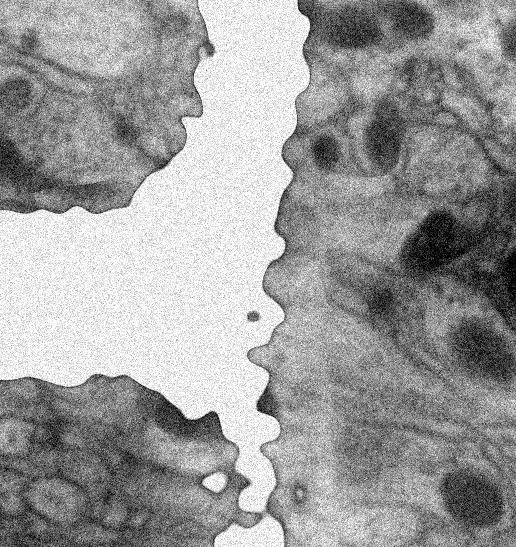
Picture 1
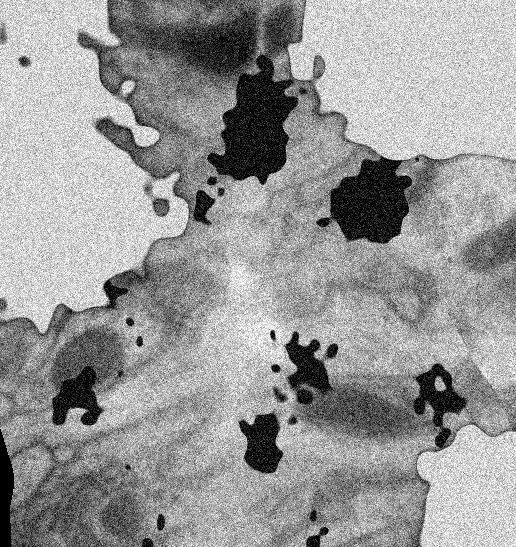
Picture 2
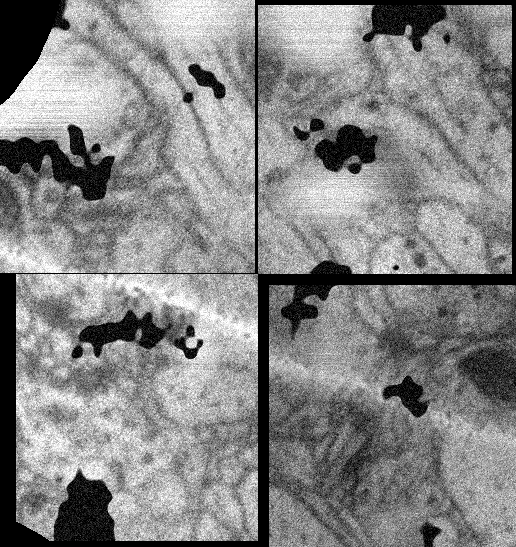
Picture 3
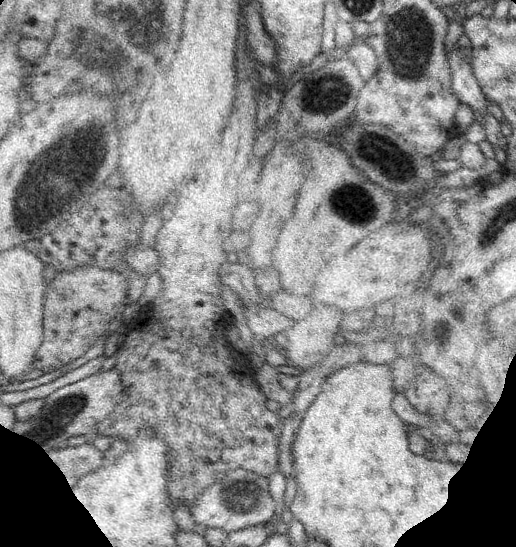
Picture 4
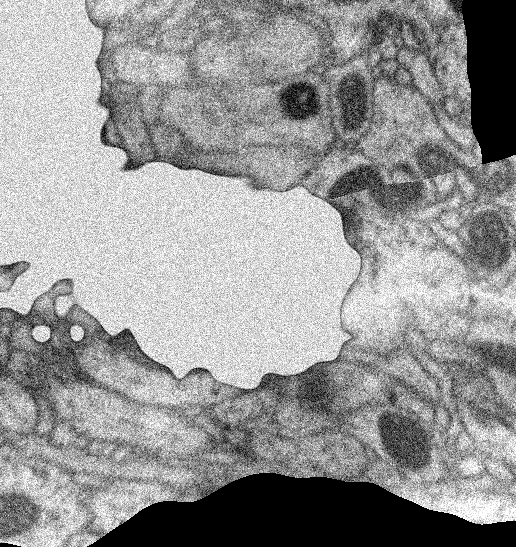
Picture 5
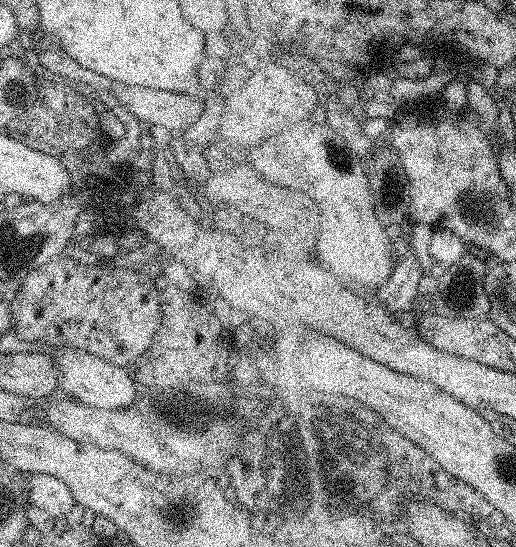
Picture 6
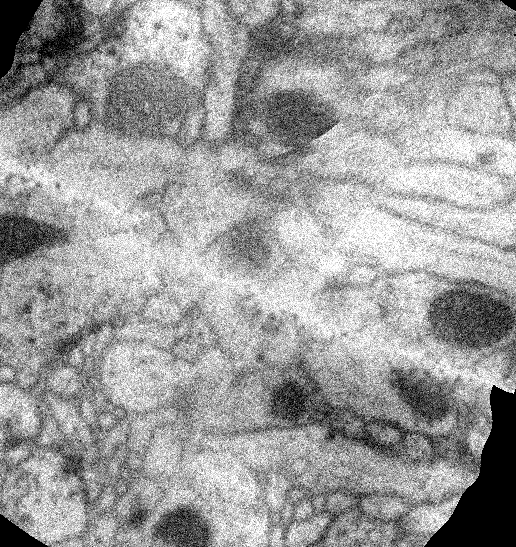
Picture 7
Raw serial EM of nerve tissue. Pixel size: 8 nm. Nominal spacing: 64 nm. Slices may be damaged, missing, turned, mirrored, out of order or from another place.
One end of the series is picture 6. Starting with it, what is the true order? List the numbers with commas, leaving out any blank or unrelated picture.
6, 3, 4, 5, 1, 2, 7

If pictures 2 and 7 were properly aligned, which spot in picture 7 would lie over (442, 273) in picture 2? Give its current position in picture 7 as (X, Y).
(90, 254)

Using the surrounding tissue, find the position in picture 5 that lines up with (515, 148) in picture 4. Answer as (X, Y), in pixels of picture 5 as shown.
(412, 21)

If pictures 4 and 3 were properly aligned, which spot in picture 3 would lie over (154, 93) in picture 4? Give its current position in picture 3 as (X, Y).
(275, 125)

